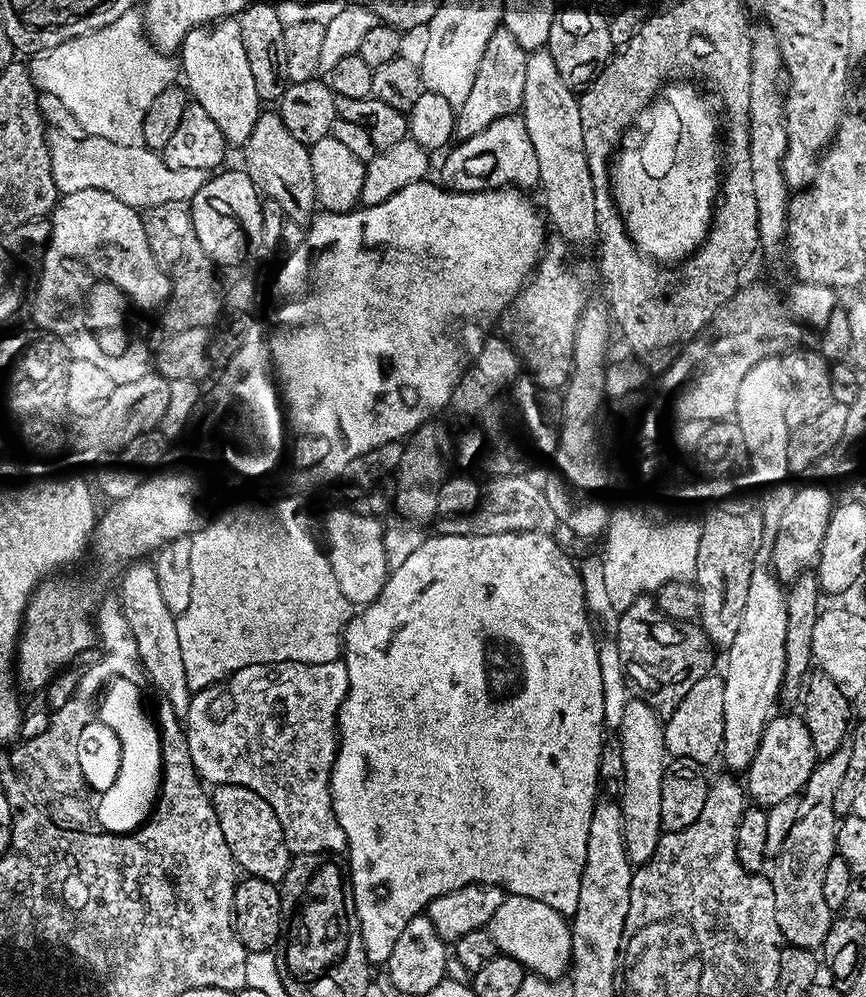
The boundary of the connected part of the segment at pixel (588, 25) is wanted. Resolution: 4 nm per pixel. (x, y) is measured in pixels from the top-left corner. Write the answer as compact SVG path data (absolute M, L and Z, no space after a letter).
M561 7L550 26L549 40L546 51L554 58L558 66L558 74L566 86L574 90L583 90L599 76L614 55L611 42L609 17L603 16L603 11L586 8Z

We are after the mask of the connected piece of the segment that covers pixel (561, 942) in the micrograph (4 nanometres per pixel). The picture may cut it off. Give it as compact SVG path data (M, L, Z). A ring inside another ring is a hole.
M505 895L502 907L490 918L487 929L503 955L522 962L529 973L547 980L569 975L572 967L572 926L569 917L558 910L525 896Z

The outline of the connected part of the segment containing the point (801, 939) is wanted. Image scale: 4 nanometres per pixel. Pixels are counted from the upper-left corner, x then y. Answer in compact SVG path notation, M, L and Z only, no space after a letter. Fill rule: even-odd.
M848 746L839 748L837 752L817 763L816 769L803 786L803 791L808 792L808 800L806 796L802 804L803 811L794 826L790 826L786 842L782 842L780 851L775 853L772 872L770 868L778 926L783 932L785 943L791 947L821 949L829 930L832 929L834 909L826 906L826 897L822 894L822 878L826 878L826 866L830 866L830 858L838 854L838 815L836 816L832 807L836 804L836 791L848 780L849 766Z

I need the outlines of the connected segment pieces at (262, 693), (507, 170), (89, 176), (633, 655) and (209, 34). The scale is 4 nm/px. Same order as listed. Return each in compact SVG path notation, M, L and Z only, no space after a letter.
M343 659L334 662L322 662L321 664L307 664L306 662L278 662L277 664L251 664L237 672L231 672L229 676L217 681L216 684L210 684L200 692L193 692L192 701L188 707L186 717L186 731L188 733L188 745L190 746L190 758L196 767L196 773L201 781L209 785L217 784L237 784L246 786L254 790L278 814L278 822L282 822L282 830L286 838L286 846L292 856L300 854L328 854L328 852L343 853L348 846L346 830L338 822L334 814L332 805L332 767L336 761L336 750L338 747L338 717L340 707L348 693L348 671L344 665Z
M519 115L514 116L503 116L498 118L498 122L492 122L486 130L482 130L482 134L474 134L474 138L468 138L461 140L455 146L449 147L446 154L448 157L444 160L444 165L440 168L440 177L438 177L439 183L443 187L454 191L454 192L495 192L498 188L507 188L509 186L515 186L520 190L529 190L528 188L535 189L540 183L540 171L538 170L538 154L534 152L534 142L530 140L530 134L527 133L526 126L524 125L523 119Z
M49 131L46 139L52 177L60 194L74 190L104 190L106 194L118 198L118 202L126 202L126 206L143 210L164 202L191 202L209 178L209 173L202 170L174 170L166 166L159 151L139 144L122 146L97 136L70 138L54 131Z
M651 595L638 597L625 612L619 613L614 627L616 627L614 643L618 646L625 677L635 691L636 688L640 691L637 693L646 697L647 704L661 717L668 718L672 712L678 710L679 703L686 698L686 694L689 694L702 678L706 678L713 671L714 645L699 623L670 619L666 614L662 614L662 610L656 606L655 599Z
M225 18L192 28L178 49L178 68L183 79L188 79L186 88L191 99L214 118L229 145L243 146L261 118L262 101L254 86L250 61L246 59L238 19Z

